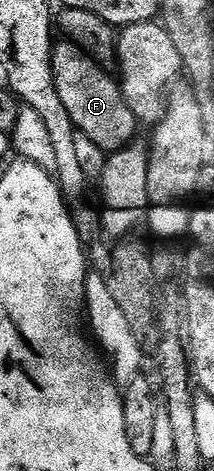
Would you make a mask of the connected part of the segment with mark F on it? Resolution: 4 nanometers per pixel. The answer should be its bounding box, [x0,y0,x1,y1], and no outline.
[54,43,136,153]

